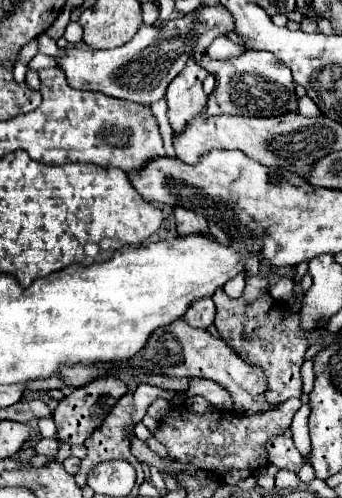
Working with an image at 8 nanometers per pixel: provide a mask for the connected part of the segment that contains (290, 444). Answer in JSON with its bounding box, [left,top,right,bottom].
[266,435,304,473]

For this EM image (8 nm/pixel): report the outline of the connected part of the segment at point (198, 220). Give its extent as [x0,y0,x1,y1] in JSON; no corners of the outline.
[174,207,210,235]

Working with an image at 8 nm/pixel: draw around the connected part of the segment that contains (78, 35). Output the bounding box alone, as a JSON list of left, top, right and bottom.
[64,21,82,43]

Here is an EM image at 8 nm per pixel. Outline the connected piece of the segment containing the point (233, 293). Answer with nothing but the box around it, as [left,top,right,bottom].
[224,273,244,299]

